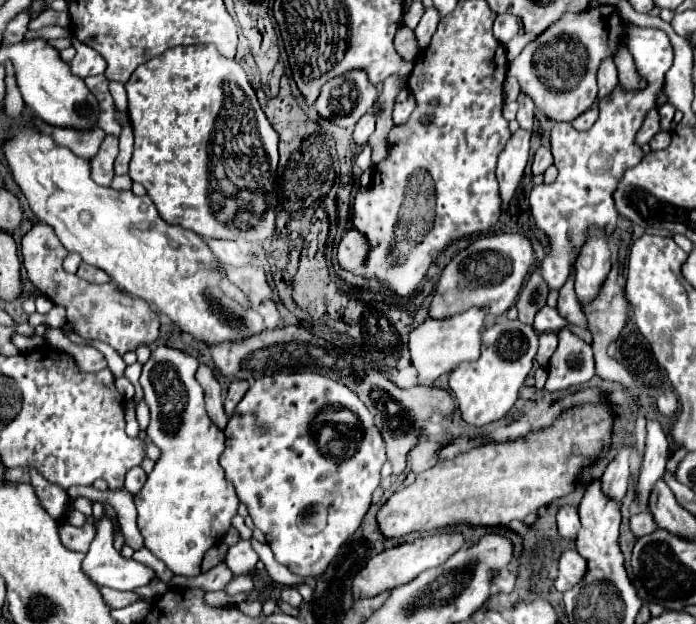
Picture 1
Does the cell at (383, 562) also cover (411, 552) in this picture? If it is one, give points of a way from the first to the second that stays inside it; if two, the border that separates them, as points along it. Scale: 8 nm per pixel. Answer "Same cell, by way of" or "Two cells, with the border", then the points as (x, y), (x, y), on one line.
Same cell, by way of (398, 560)

